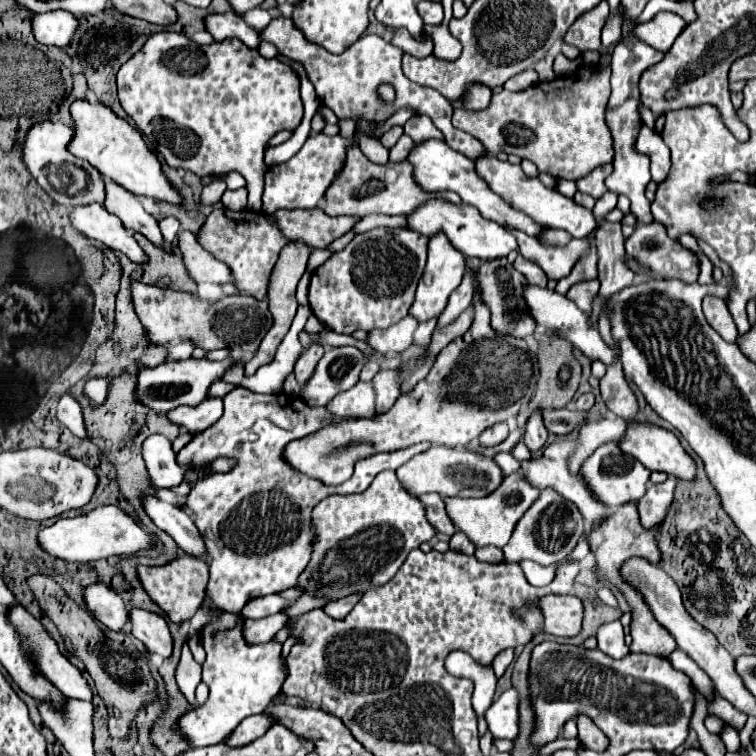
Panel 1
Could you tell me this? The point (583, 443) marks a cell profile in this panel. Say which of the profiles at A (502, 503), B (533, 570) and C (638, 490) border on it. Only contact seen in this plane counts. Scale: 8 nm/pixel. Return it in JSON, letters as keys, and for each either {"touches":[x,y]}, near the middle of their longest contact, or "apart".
{"A":"apart","B":"apart","C":{"touches":[592,453]}}

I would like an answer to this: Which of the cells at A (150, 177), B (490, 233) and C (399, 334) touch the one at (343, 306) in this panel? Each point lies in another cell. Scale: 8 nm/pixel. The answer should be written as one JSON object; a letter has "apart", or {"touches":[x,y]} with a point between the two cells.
{"A":"apart","B":{"touches":[418,231]},"C":{"touches":[388,326]}}

